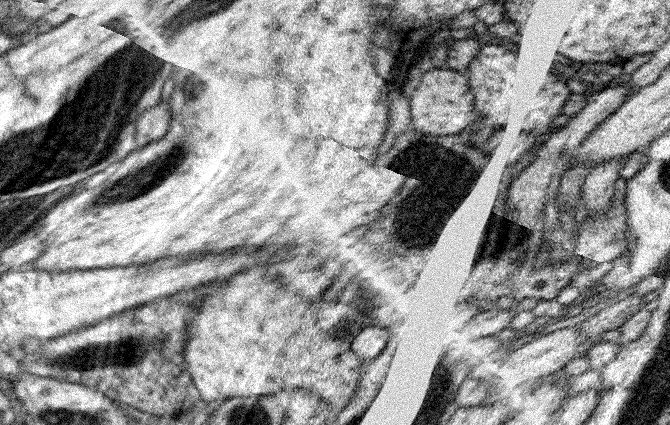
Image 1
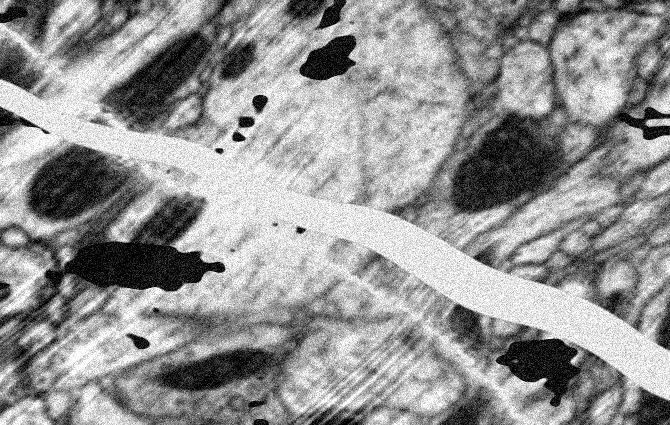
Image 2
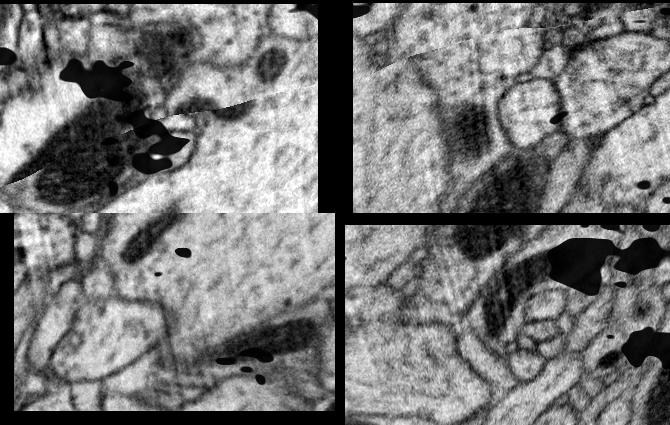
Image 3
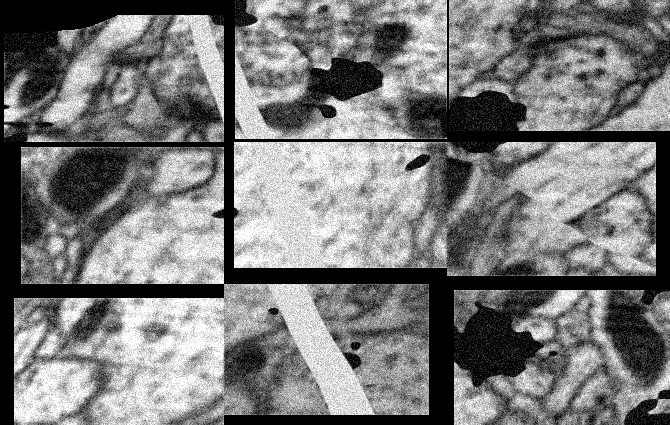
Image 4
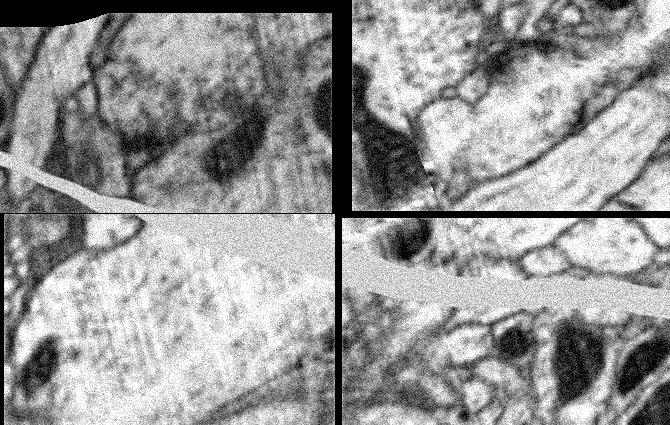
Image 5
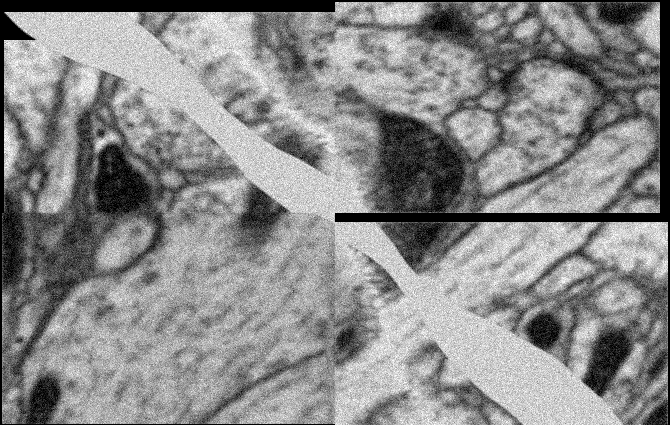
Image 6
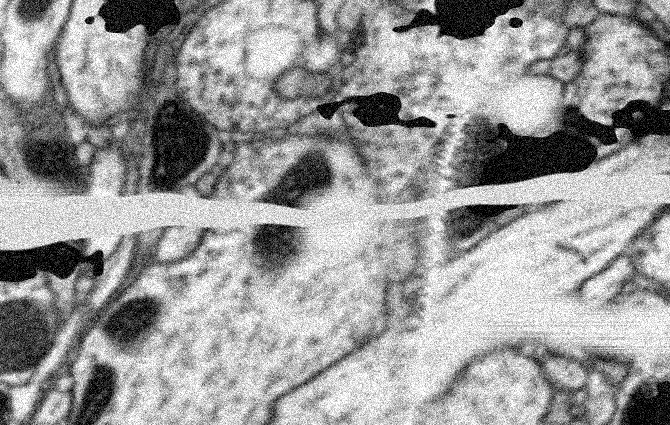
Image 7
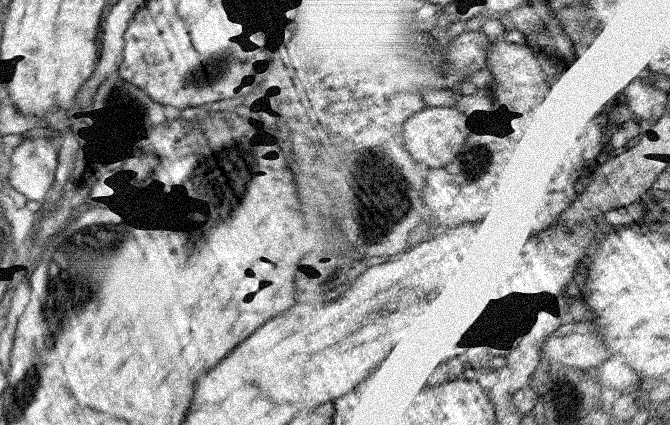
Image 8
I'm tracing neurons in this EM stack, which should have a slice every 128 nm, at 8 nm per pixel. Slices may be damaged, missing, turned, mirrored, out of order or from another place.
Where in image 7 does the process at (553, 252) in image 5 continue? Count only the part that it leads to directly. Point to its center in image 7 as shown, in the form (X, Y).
(600, 291)

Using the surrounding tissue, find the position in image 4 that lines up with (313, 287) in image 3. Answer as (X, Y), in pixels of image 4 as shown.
(254, 315)

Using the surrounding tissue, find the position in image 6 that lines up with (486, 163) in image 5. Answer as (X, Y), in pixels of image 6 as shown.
(509, 167)

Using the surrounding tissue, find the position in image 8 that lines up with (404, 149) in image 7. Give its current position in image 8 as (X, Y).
(334, 118)

